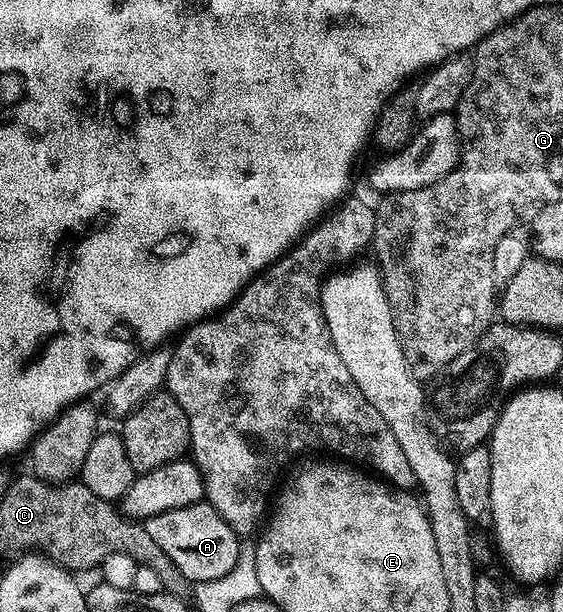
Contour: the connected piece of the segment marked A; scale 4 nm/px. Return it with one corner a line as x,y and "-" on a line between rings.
204,501
192,507
158,513
154,517
143,520
143,525
146,533
154,537
158,549
162,549
162,553
166,553
170,561
174,561
182,577
186,577
192,585
226,577
226,573
234,569
240,556
241,536
236,535
234,529
230,529
230,525
222,521
220,514

